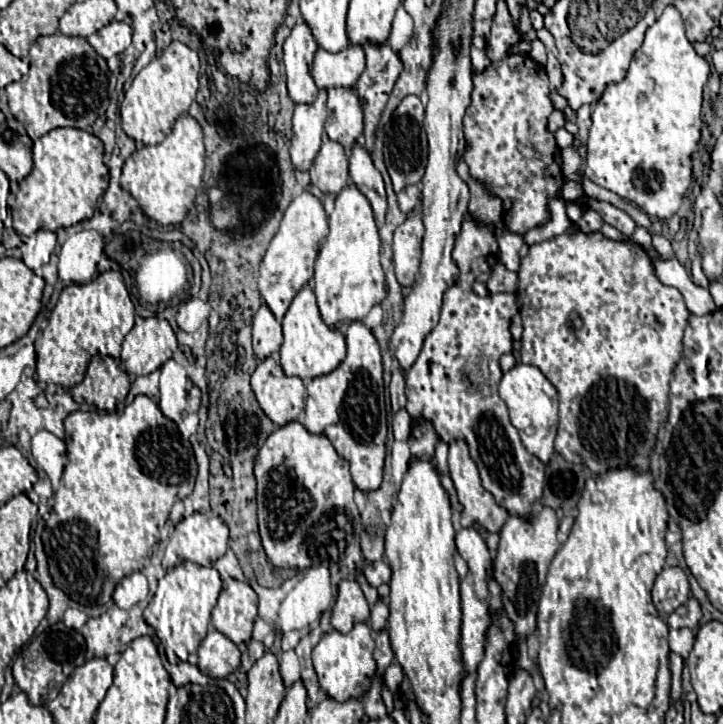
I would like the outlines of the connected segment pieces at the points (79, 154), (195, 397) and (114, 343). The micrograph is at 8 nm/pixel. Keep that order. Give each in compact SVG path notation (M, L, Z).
M52 129L35 141L32 147L33 169L20 181L20 191L10 209L16 233L32 235L38 229L56 231L58 227L72 227L90 219L110 179L102 155L102 141L82 129Z
M192 387L190 391L188 391L188 407L186 407L186 411L188 413L196 413L199 410L201 405L201 390L198 387Z
M104 271L84 285L68 285L60 293L44 333L36 339L36 375L42 383L72 387L82 381L90 355L120 358L120 345L134 327L134 303L120 271Z

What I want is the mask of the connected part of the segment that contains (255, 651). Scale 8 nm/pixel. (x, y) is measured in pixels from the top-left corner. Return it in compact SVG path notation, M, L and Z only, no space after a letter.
M251 640L247 644L245 653L242 654L240 667L244 673L247 673L250 667L265 653L265 648L261 641Z

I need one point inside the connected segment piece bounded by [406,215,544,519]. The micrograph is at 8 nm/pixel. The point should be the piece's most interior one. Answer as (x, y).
(454, 383)

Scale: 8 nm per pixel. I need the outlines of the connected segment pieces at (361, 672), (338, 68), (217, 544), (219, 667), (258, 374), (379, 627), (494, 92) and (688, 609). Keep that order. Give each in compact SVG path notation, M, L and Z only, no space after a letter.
M354 629L350 633L328 631L312 651L313 667L318 673L318 681L322 689L336 701L348 701L352 697L364 695L376 671L372 651L374 651L374 639L370 635L370 629L368 631Z
M350 43L346 49L338 53L318 49L312 65L312 77L320 89L354 87L362 69L364 69L362 45Z
M211 508L206 513L194 513L178 518L178 561L194 561L212 567L228 549L228 527L220 517L214 517Z
M214 627L202 639L198 649L198 669L214 679L224 679L240 665L240 649Z
M272 357L260 361L252 373L252 389L264 413L274 425L284 425L298 417L306 401L306 387L300 377L288 377Z
M378 601L372 609L372 617L370 617L370 625L372 625L372 629L378 633L378 631L384 631L386 629L386 621L388 621L388 607L382 603L382 601Z
M500 1L486 47L492 65L484 73L474 75L472 103L464 117L464 135L470 145L464 151L464 161L470 167L470 175L482 179L490 191L502 199L502 219L506 227L522 235L526 229L546 221L546 197L560 193L564 175L554 135L546 129L546 119L554 111L548 97L546 71L526 55L506 57L508 47L518 41L520 37L512 25L506 3Z
M690 597L684 605L680 605L670 617L668 617L668 625L672 629L696 629L698 627L698 621L702 617L702 611L700 611L700 605L694 597Z

